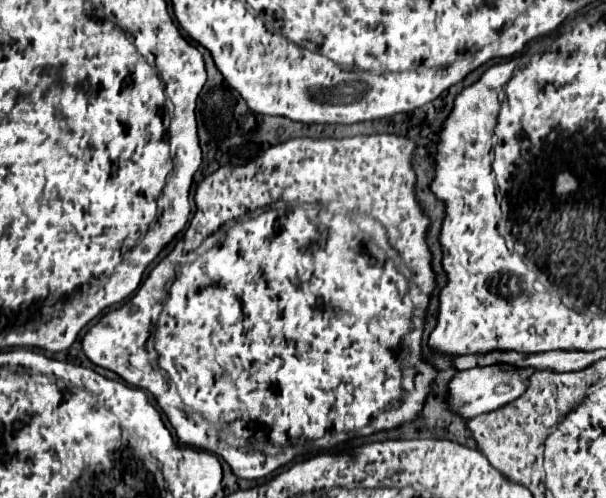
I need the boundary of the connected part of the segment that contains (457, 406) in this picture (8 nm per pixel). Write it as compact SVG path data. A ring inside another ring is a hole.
M492 364L492 366L484 366L484 368L470 368L466 372L458 372L448 390L450 390L450 408L452 412L464 416L464 418L474 418L478 414L484 414L484 412L490 412L490 410L496 410L512 400L516 400L518 396L522 396L528 388L528 378L534 374L536 370L534 368L516 368L516 366L508 366L508 364ZM500 382L506 382L512 386L512 390L508 394L502 394L502 396L496 396L494 394L494 388L496 384Z

